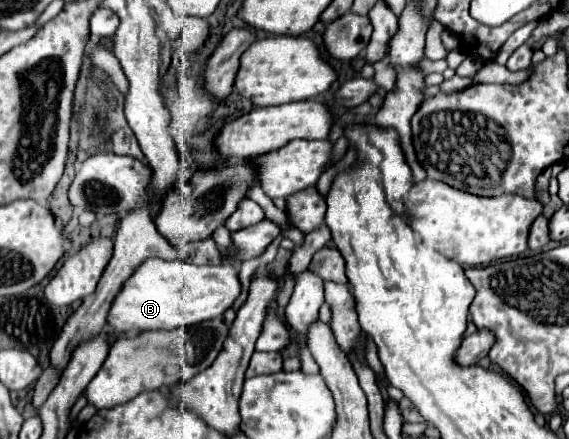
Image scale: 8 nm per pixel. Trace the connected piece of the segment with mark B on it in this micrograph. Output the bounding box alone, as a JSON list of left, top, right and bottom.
[107,258,241,332]

